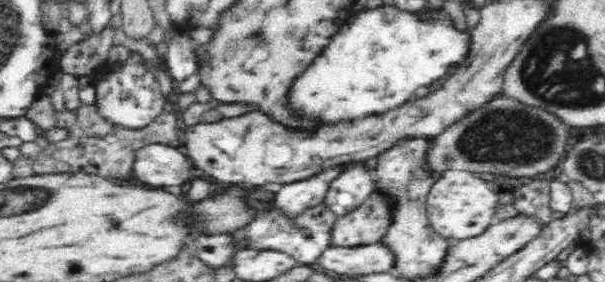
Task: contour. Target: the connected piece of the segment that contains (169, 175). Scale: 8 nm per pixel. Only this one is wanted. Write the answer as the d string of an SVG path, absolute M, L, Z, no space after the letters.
M150 144L135 151L132 173L152 187L168 187L178 185L184 179L188 163L192 162L182 148Z

